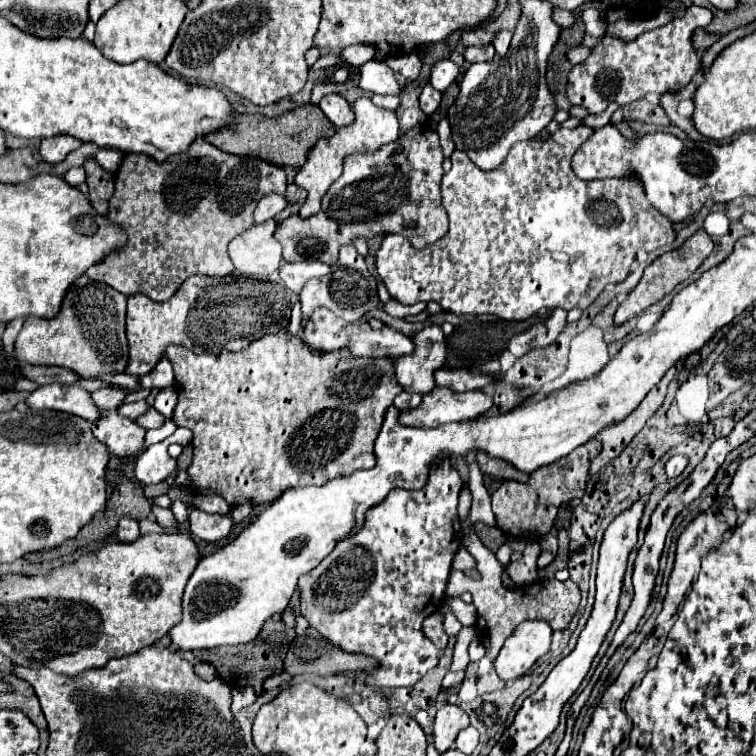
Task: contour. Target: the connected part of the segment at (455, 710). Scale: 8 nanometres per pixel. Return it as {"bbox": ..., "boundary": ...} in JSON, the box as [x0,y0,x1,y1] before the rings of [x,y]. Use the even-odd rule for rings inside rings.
{"bbox":[434,704,468,754],"boundary":[[[444,704],[436,712],[436,722],[434,722],[434,746],[442,754],[448,748],[452,748],[456,736],[460,730],[468,726],[468,716],[454,704]]]}

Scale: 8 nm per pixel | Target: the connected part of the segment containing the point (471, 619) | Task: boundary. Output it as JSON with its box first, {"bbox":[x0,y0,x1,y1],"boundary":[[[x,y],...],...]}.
{"bbox":[448,596,476,626],"boundary":[[[448,596],[450,602],[450,609],[458,616],[458,620],[468,626],[468,624],[474,624],[476,622],[476,610],[472,603],[465,603],[460,597]]]}

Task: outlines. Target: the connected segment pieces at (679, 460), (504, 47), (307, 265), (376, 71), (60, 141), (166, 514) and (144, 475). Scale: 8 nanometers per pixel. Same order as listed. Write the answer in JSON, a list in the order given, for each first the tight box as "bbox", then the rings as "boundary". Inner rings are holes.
[{"bbox":[666,456,688,478],"boundary":[[[672,456],[666,464],[666,476],[674,478],[678,474],[682,474],[682,470],[688,466],[688,456]]]},{"bbox":[492,30,512,58],"boundary":[[[502,30],[502,32],[498,32],[496,40],[492,42],[492,44],[494,44],[494,48],[496,48],[496,54],[498,54],[501,58],[504,58],[504,54],[508,53],[510,48],[510,40],[512,40],[512,32]]]},{"bbox":[280,262,330,294],"boundary":[[[298,262],[298,264],[282,264],[280,268],[280,278],[286,284],[286,288],[294,294],[300,294],[300,290],[304,288],[304,284],[312,278],[320,278],[326,272],[330,272],[330,268],[326,264],[318,264],[316,262]]]},{"bbox":[360,62,402,96],"boundary":[[[366,62],[360,68],[360,88],[364,92],[374,92],[382,96],[400,96],[402,94],[402,84],[396,82],[394,74],[390,72],[388,64],[384,62]]]},{"bbox":[40,136,82,164],"boundary":[[[54,136],[46,138],[40,144],[40,158],[48,164],[60,164],[72,150],[80,148],[82,140],[72,136]]]},{"bbox":[151,505,176,528],"boundary":[[[152,505],[151,509],[160,526],[164,526],[164,528],[172,528],[172,526],[176,526],[176,520],[174,520],[174,514],[172,514],[172,510],[166,510],[156,505]]]},{"bbox":[134,442,176,484],"boundary":[[[158,442],[152,444],[146,454],[136,460],[134,470],[136,470],[136,480],[142,484],[154,484],[168,478],[170,472],[176,468],[176,458],[168,454],[168,444]]]}]

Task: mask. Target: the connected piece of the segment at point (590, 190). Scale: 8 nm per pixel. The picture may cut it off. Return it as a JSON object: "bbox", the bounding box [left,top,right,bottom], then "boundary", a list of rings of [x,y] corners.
{"bbox":[376,124,676,320],"boundary":[[[580,124],[572,130],[560,128],[544,140],[534,138],[534,140],[518,142],[510,150],[506,164],[500,164],[500,168],[490,170],[490,172],[480,170],[462,150],[454,150],[452,156],[450,156],[452,170],[442,176],[442,184],[440,184],[442,208],[448,212],[450,230],[442,240],[438,240],[434,246],[428,246],[424,252],[418,252],[416,248],[412,248],[410,240],[406,240],[404,236],[398,236],[398,234],[386,234],[384,236],[384,242],[378,248],[378,254],[376,254],[376,266],[378,266],[378,274],[380,274],[382,282],[386,284],[388,294],[402,304],[416,304],[416,302],[430,302],[432,300],[432,302],[438,302],[446,312],[454,312],[454,314],[494,314],[494,316],[504,318],[504,320],[526,320],[542,308],[548,308],[548,310],[554,310],[554,308],[562,308],[562,310],[588,308],[608,284],[618,284],[630,274],[630,266],[636,260],[638,250],[652,252],[660,246],[672,244],[674,238],[676,238],[672,222],[666,216],[662,216],[646,200],[646,192],[642,192],[642,184],[638,184],[638,180],[630,180],[630,176],[624,176],[624,178],[618,178],[618,180],[588,180],[586,182],[586,180],[580,180],[572,172],[570,160],[572,160],[574,152],[588,140],[588,136],[592,132],[594,132],[594,128]]]}

